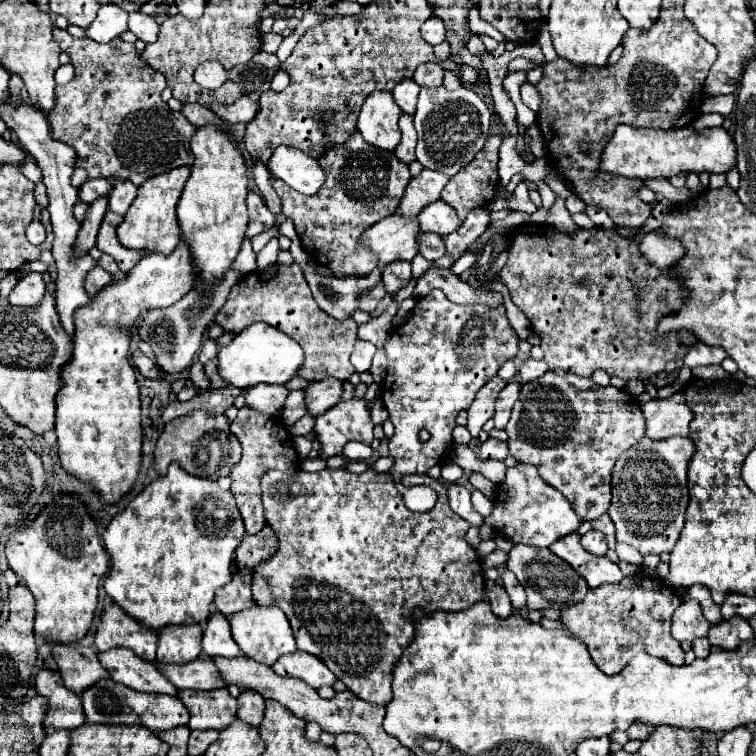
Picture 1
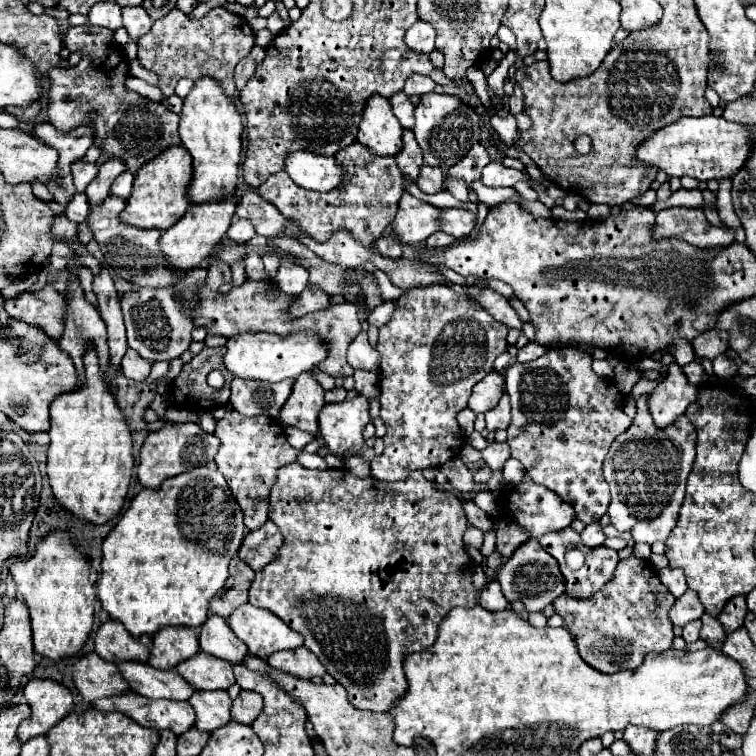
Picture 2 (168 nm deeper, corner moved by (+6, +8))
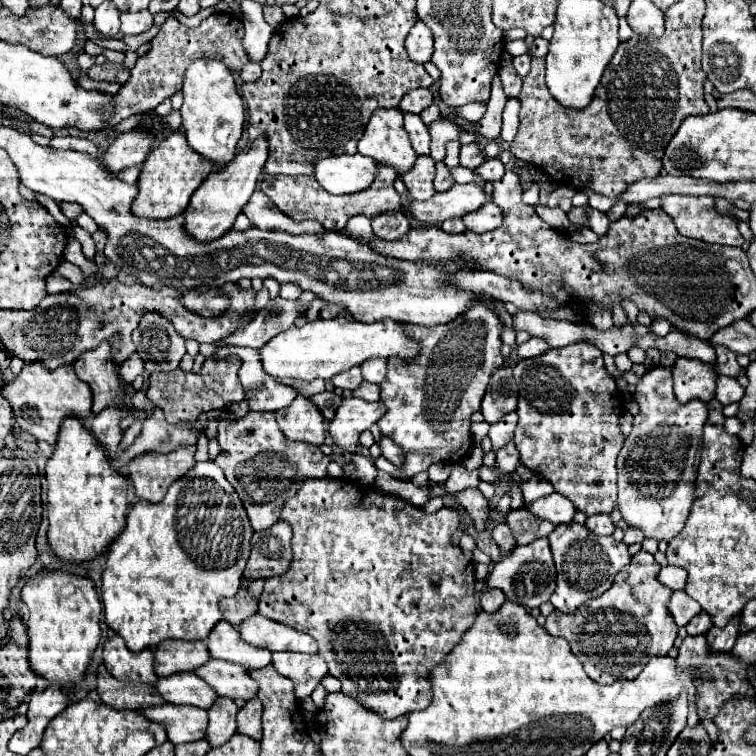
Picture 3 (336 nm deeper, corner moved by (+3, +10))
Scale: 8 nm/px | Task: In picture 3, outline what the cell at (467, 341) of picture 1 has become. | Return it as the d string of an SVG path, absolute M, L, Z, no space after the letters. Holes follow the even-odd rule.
M475 300L463 314L455 320L439 326L419 326L419 324L401 324L409 340L419 344L419 354L411 360L391 358L387 360L387 376L381 382L381 402L387 406L385 416L377 422L383 436L389 436L403 452L403 464L399 472L405 478L427 470L435 462L461 462L471 450L471 414L479 410L481 396L491 380L491 374L501 368L501 332L503 322L483 300Z

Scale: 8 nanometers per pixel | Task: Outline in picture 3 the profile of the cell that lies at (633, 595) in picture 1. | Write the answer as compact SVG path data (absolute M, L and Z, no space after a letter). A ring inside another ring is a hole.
M641 550L597 600L589 600L589 604L571 614L555 610L547 618L547 632L571 644L571 652L579 658L589 678L601 684L609 684L617 678L633 678L641 672L641 654L661 656L671 650L677 636L677 624L667 608L673 590L661 586L657 580L659 570L661 566L655 558Z

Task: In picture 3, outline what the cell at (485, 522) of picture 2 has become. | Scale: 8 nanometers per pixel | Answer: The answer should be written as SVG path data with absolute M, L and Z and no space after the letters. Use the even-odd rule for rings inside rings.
M497 522L497 524L495 524L495 528L491 530L491 536L493 536L493 540L501 546L501 550L505 550L505 552L513 550L515 540L513 540L511 530L509 530L509 526L507 526L505 522Z

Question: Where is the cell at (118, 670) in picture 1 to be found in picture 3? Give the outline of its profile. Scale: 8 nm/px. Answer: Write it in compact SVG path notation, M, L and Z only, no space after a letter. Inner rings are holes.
M179 672L167 678L157 678L155 690L167 702L191 704L199 708L209 708L219 698L217 692L213 692L213 688L209 688L209 684L205 684L193 672Z

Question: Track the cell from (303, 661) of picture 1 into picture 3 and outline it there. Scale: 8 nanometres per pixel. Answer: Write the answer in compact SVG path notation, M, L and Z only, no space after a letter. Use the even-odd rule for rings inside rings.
M273 652L273 666L279 674L293 680L297 698L301 700L315 690L323 676L327 676L327 664L317 654Z

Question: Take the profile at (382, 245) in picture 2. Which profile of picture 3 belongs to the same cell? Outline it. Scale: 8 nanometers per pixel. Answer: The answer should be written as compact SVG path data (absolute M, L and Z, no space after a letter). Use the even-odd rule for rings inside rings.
M401 210L399 212L385 212L377 218L373 218L371 224L373 224L375 236L381 240L387 240L387 242L401 240L411 230L409 218L405 214L401 214Z

